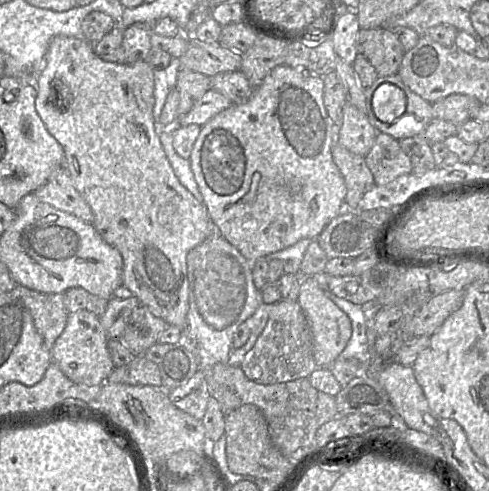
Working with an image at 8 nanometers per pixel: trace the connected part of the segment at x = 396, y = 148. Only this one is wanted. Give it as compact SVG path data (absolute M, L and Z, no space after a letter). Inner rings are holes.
M379 133L365 156L375 185L385 185L397 177L412 172L411 160L401 149L398 140Z

